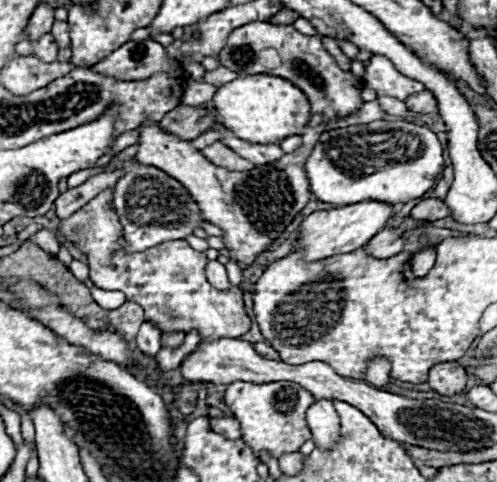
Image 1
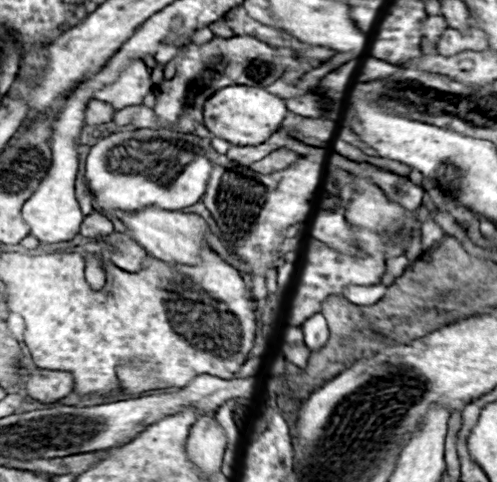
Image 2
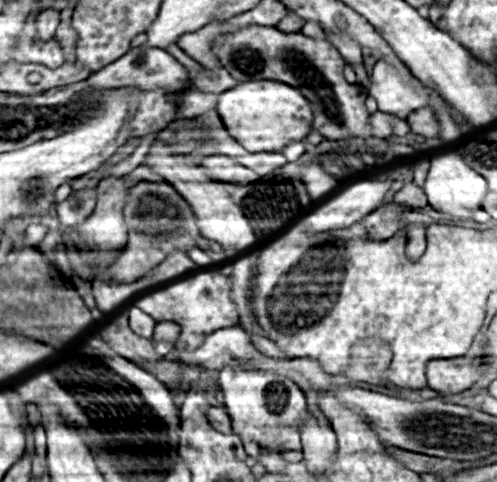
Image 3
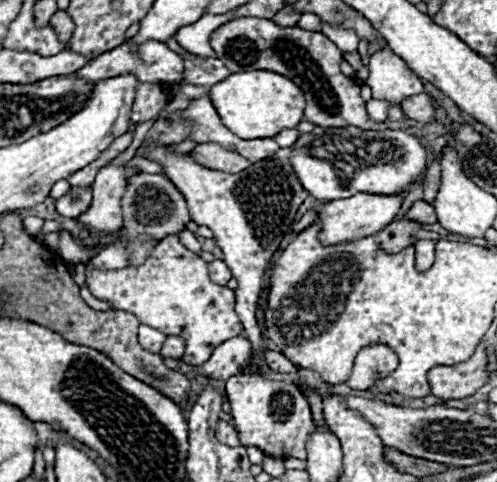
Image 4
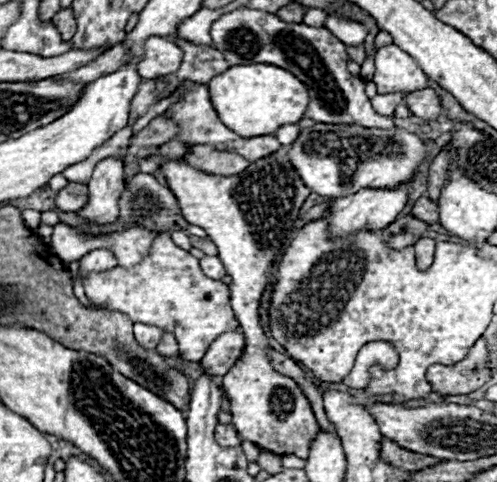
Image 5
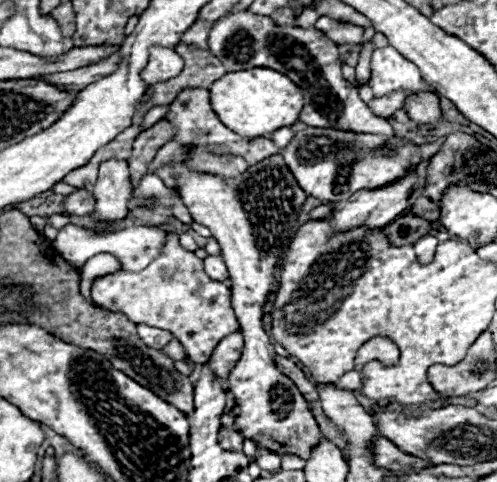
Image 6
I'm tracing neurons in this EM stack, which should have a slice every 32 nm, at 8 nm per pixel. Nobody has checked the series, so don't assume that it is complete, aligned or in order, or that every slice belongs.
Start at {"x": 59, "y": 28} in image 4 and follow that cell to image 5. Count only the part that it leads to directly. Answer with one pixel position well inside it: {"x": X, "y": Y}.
{"x": 65, "y": 20}

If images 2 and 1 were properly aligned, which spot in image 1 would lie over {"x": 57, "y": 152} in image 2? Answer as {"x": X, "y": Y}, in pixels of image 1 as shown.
{"x": 469, "y": 138}

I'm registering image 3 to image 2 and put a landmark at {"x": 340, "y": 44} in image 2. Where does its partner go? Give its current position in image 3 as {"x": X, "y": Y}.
{"x": 170, "y": 31}

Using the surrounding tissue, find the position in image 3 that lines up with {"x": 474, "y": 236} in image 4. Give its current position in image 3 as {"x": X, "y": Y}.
{"x": 465, "y": 219}

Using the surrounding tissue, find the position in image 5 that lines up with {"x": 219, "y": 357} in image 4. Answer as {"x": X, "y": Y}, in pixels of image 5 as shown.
{"x": 215, "y": 353}

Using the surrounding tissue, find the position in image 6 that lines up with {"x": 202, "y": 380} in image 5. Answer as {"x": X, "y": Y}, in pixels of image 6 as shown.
{"x": 206, "y": 383}

